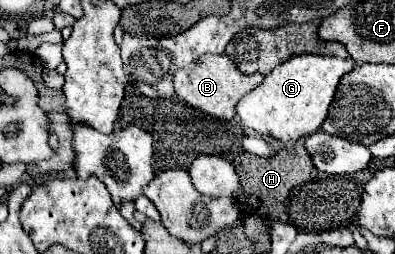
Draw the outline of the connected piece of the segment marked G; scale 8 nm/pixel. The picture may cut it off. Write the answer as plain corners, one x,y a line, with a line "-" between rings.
315,54
295,55
275,67
273,73
265,75
263,83
237,103
237,115
245,127
265,135
271,133
279,141
293,141
313,135
327,117
339,79
353,67
353,59

